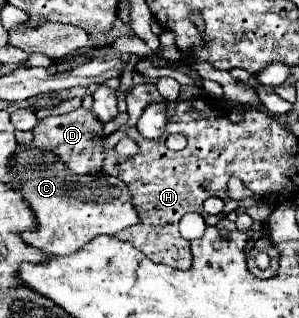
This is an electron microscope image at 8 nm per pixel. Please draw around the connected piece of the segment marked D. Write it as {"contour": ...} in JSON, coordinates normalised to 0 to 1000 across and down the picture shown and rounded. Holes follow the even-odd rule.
{"contour":[[[261,340],[234,358],[140,371],[140,377],[127,377],[127,390],[107,409],[54,415],[60,453],[181,478],[241,547],[268,547],[268,553],[341,541],[341,509],[348,509],[348,447],[341,440],[348,434],[355,434],[355,421],[341,409],[341,390],[328,384],[328,371],[308,352],[294,352],[281,340]],[[321,428],[334,440],[314,440]]]}

